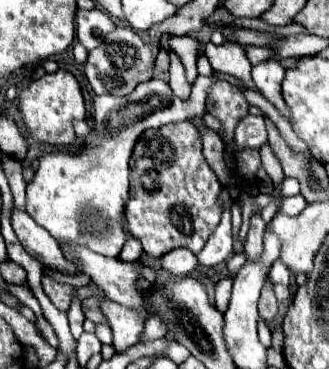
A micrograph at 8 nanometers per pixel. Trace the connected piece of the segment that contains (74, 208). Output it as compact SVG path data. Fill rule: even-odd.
M199 76L193 82L193 94L191 100L183 102L179 100L167 82L153 78L149 82L141 82L129 96L117 98L117 96L97 96L93 100L93 116L91 116L91 134L83 142L81 152L67 152L67 150L57 150L43 154L39 158L39 168L35 172L35 178L27 184L27 200L25 200L25 212L39 224L43 226L49 234L55 232L57 242L67 242L67 244L85 244L85 248L91 248L97 254L117 258L127 234L123 232L121 226L121 214L125 212L125 200L129 200L129 156L133 152L133 144L139 140L139 136L149 130L149 128L161 128L171 122L179 120L189 120L193 116L203 116L205 114L205 96L209 92L209 84L217 80L215 76Z

